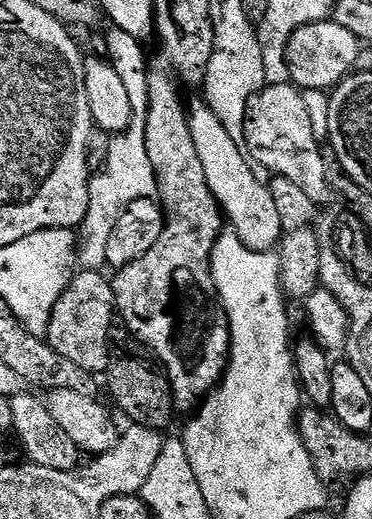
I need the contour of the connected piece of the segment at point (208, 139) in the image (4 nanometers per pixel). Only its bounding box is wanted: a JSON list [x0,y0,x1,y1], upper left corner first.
[188,98,284,251]

